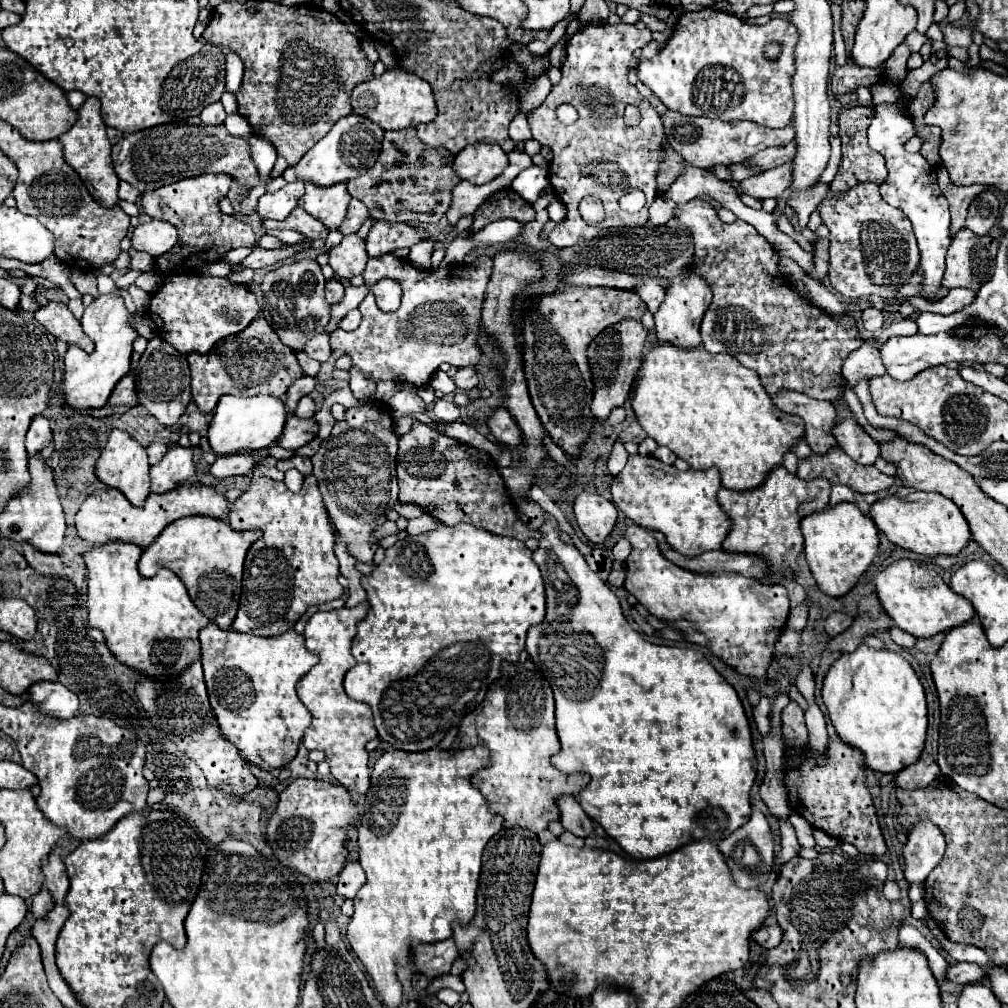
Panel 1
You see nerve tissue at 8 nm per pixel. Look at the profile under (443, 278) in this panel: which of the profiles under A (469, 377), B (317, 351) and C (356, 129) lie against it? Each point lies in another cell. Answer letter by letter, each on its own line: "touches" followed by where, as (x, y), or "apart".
A: touches (467, 365)
B: touches (329, 343)
C: apart

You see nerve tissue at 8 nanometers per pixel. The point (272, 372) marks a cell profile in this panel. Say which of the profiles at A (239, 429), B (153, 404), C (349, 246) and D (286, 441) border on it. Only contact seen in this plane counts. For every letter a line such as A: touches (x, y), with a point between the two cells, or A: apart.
A: touches (246, 397)
B: touches (189, 376)
C: apart
D: apart

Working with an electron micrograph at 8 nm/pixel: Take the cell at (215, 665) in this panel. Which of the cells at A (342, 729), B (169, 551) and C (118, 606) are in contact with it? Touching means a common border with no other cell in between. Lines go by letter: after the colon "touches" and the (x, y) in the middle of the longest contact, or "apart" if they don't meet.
A: touches (302, 678)
B: touches (219, 626)
C: touches (199, 640)

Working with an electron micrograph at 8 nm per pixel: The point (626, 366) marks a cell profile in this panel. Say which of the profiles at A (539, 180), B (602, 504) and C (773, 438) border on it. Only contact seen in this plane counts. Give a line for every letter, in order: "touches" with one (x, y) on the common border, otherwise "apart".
A: apart
B: apart
C: touches (636, 370)

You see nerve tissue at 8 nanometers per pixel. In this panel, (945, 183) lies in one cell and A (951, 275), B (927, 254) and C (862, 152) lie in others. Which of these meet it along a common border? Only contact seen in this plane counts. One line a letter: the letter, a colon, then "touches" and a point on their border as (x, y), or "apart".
A: touches (958, 230)
B: touches (946, 200)
C: apart

